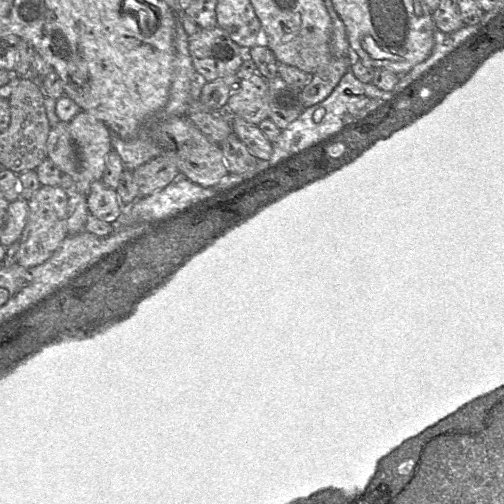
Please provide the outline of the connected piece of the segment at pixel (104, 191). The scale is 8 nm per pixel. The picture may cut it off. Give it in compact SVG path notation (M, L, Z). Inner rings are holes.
M101 179L91 183L87 193L87 207L90 214L109 223L116 222L122 214L122 204L116 189L106 186Z

